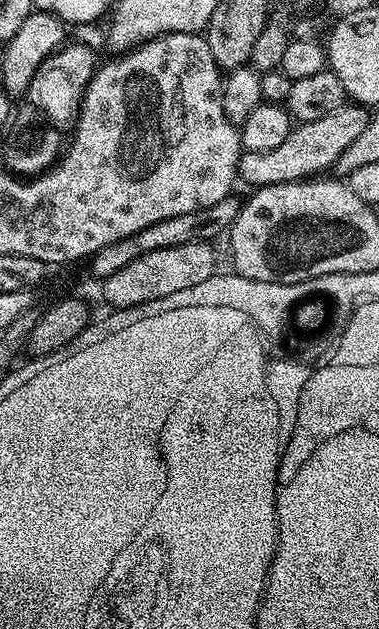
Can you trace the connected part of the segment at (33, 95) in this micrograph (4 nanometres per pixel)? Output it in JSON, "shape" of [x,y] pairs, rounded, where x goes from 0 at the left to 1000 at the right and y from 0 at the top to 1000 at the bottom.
{"shape":[[[203,65],[161,73],[113,97],[90,116],[82,138],[71,145],[77,162],[121,183],[129,200],[161,208],[187,207],[211,183],[222,143],[259,108],[256,83]]]}

